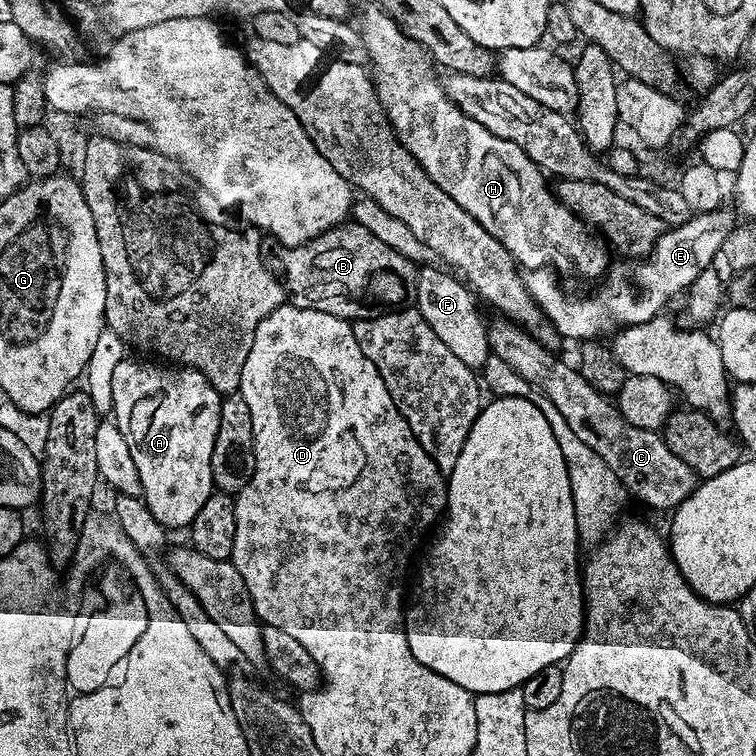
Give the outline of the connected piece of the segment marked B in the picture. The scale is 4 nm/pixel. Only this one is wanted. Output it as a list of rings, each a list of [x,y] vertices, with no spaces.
[[[345,222],[318,234],[298,246],[261,239],[262,254],[268,267],[280,278],[285,293],[295,298],[298,308],[313,308],[355,322],[370,320],[397,306],[408,306],[416,299],[418,268],[398,250],[390,250],[369,230],[355,222]]]

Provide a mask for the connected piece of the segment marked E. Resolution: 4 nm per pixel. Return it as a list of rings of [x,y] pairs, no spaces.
[[[721,206],[713,212],[701,212],[693,215],[688,224],[669,227],[662,238],[658,238],[647,257],[641,259],[637,263],[640,265],[633,270],[632,284],[636,287],[636,292],[632,289],[627,274],[616,266],[609,267],[599,285],[601,288],[593,296],[572,297],[570,293],[563,292],[556,285],[557,273],[547,268],[531,269],[524,276],[524,284],[536,305],[543,310],[544,317],[560,331],[565,341],[583,342],[604,338],[604,335],[607,337],[621,328],[645,324],[661,315],[665,311],[664,307],[683,288],[690,287],[711,266],[712,259],[720,256],[722,242],[726,242],[738,224],[737,213],[729,208]]]

